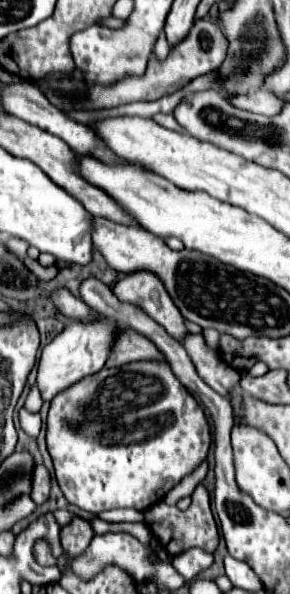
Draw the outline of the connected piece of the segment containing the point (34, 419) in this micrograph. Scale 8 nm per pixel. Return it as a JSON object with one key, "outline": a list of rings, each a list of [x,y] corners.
{"outline":[[[25,408],[19,411],[20,425],[27,434],[39,434],[41,430],[41,416],[39,413],[31,413]]]}

